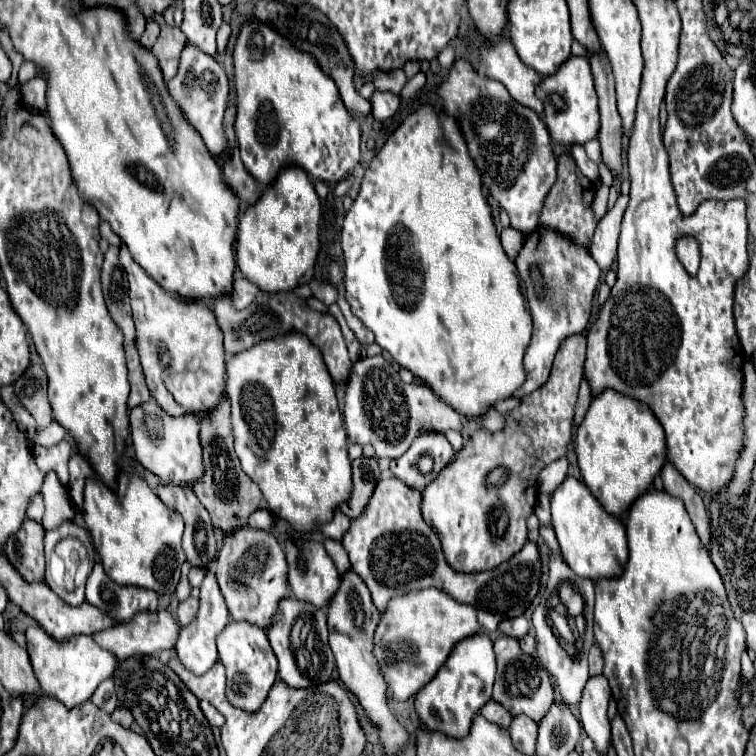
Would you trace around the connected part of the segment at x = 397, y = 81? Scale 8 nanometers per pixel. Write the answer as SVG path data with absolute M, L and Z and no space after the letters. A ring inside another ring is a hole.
M402 69L396 71L376 71L372 77L372 83L378 91L390 91L394 95L400 95L404 83L406 83L406 75Z

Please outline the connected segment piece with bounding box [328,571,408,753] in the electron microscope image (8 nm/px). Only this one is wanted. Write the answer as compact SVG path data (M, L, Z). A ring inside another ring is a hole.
M346 571L340 577L340 587L328 601L328 627L330 627L330 647L336 657L336 667L340 671L340 679L346 683L346 687L360 699L360 705L370 715L372 723L380 729L380 741L384 745L386 753L394 753L408 741L406 729L396 721L392 711L386 705L386 683L378 671L378 663L374 663L372 653L372 637L374 629L378 625L380 613L372 603L370 591L366 583L354 573Z

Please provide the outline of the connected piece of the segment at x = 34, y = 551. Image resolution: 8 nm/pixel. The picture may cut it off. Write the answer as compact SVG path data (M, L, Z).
M24 519L20 531L12 537L8 537L6 545L2 547L2 553L10 559L10 563L18 569L18 573L26 581L44 581L44 527L34 519Z

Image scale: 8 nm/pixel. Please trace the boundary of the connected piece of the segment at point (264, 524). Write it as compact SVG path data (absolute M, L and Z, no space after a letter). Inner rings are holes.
M258 509L256 515L250 517L250 527L254 527L254 529L270 531L272 525L274 525L274 515L268 509Z

